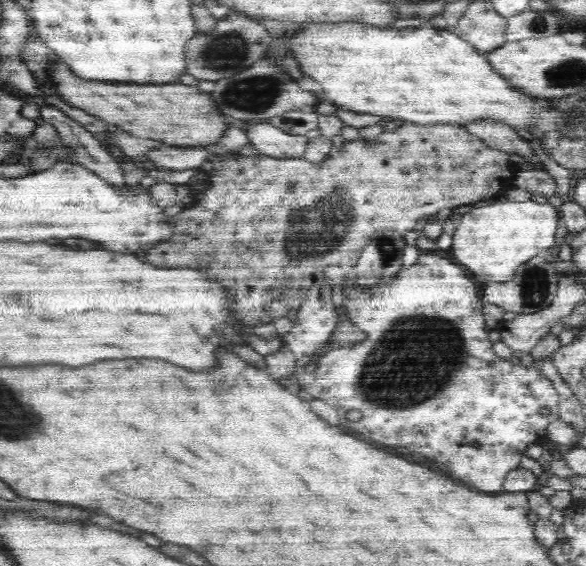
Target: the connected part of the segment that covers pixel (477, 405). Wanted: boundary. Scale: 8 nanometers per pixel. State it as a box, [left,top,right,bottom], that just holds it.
[283,252,559,493]

